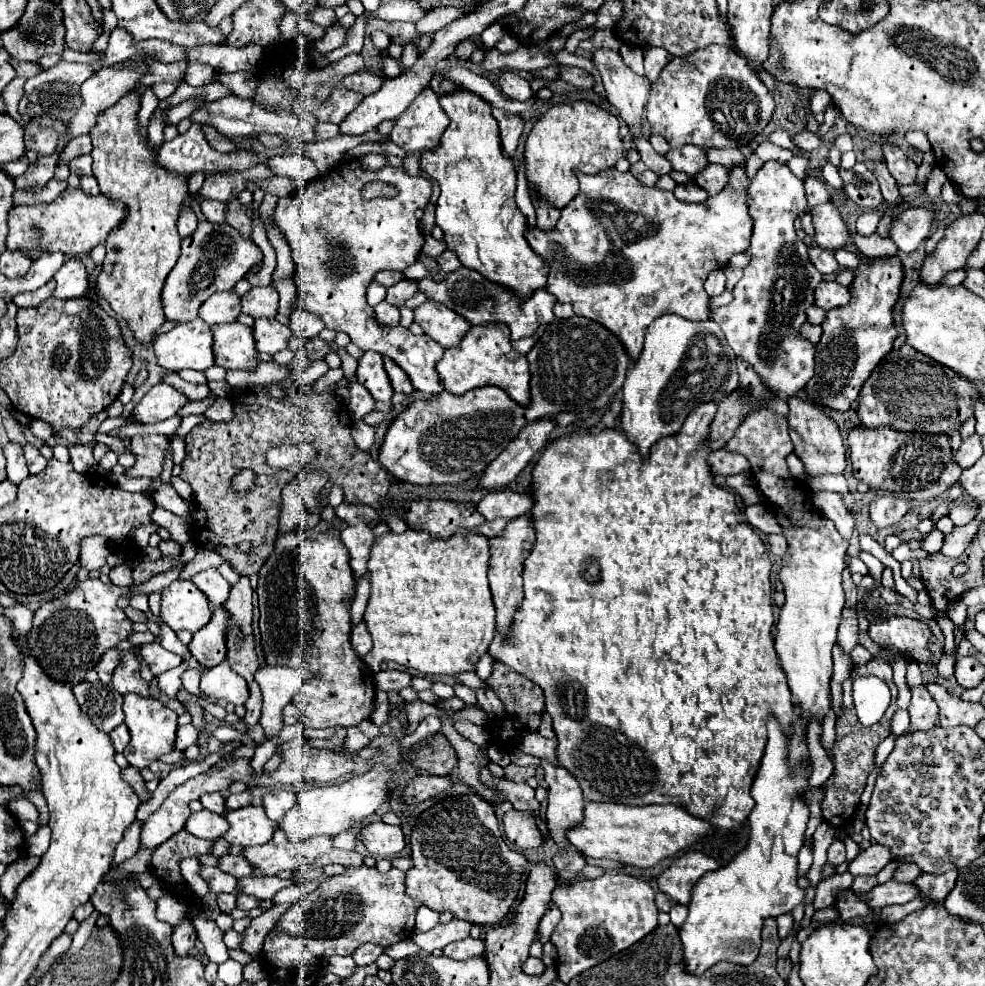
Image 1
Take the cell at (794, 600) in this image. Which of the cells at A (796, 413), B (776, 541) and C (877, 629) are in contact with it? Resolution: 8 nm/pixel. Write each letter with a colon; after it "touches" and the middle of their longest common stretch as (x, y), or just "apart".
A: touches (789, 434)
B: touches (787, 545)
C: apart

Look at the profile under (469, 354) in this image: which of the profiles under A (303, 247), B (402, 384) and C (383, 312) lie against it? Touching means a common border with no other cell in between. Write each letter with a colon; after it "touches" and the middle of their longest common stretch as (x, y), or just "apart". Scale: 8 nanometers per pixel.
A: touches (437, 370)
B: apart
C: apart

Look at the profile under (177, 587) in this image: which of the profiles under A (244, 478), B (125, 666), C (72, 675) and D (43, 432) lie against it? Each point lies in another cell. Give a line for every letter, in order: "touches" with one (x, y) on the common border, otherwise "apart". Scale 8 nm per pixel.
A: apart
B: apart
C: touches (169, 584)
D: apart

